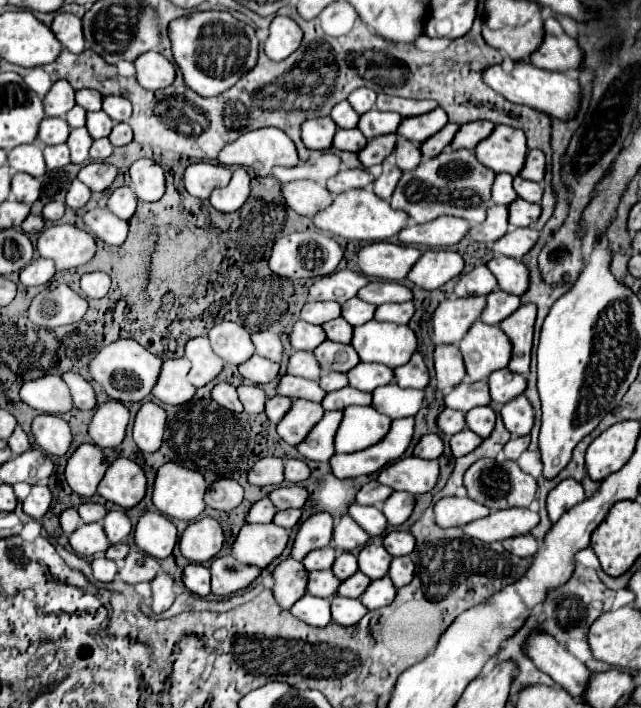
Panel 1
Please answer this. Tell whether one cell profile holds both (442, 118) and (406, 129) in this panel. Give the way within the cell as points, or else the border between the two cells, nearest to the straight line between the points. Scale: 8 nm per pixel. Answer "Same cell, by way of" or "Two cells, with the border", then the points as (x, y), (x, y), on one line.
Same cell, by way of (424, 131)

